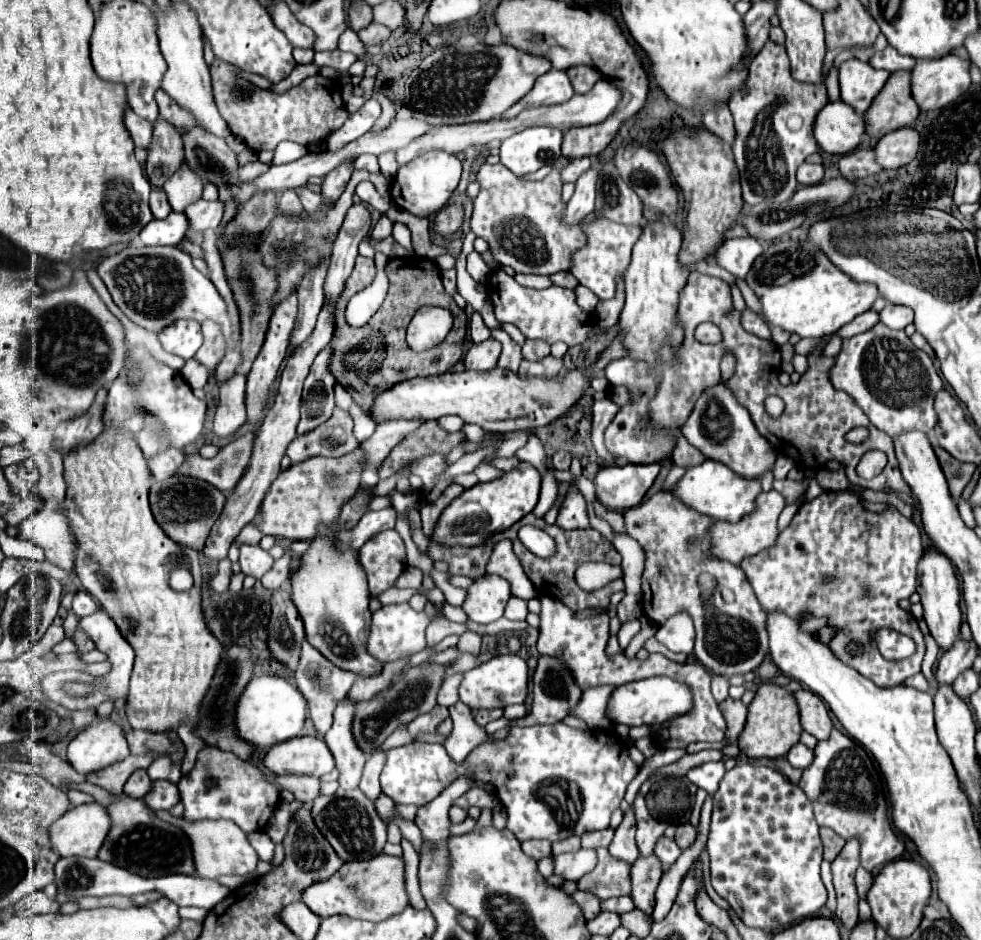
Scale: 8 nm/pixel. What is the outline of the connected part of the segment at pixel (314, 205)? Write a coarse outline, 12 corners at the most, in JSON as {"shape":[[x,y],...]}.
{"shape":[[307,188],[299,190],[305,212],[315,212],[327,202],[325,196]]}

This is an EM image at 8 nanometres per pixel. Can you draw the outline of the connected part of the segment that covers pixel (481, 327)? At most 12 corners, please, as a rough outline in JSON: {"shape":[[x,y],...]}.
{"shape":[[479,312],[471,316],[469,336],[473,342],[491,338]]}

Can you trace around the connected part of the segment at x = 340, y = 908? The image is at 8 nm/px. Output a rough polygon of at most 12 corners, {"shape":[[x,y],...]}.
{"shape":[[401,858],[343,864],[301,898],[319,918],[409,906]]}

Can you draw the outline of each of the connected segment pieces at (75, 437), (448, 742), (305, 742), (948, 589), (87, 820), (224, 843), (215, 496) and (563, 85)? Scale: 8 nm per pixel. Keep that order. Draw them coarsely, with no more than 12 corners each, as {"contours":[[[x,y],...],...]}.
{"contours":[[[107,390],[85,414],[55,428],[61,454],[101,434]],[[461,700],[449,708],[453,732],[443,746],[455,762],[479,744],[505,738],[510,728],[489,736]],[[297,736],[271,746],[273,774],[319,778],[335,762],[323,740]],[[927,546],[919,586],[931,636],[943,650],[961,636],[959,582]],[[97,802],[67,810],[49,828],[61,856],[97,856],[109,818]],[[155,814],[189,836],[197,876],[245,876],[259,856],[229,820]],[[205,480],[151,484],[153,518],[173,542],[203,550],[225,506]],[[565,70],[541,74],[535,86],[503,116],[531,106],[567,102],[573,86]]]}

